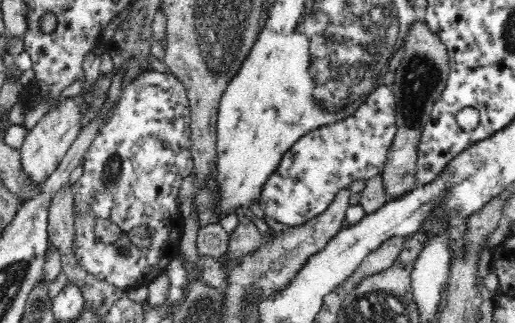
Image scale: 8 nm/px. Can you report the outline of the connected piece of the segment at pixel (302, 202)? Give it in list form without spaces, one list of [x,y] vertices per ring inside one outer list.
[[[378,84],[362,104],[342,120],[312,128],[308,134],[300,136],[294,144],[282,154],[280,164],[262,184],[258,202],[266,216],[282,222],[287,227],[297,227],[320,216],[344,189],[348,189],[355,180],[368,180],[382,172],[387,160],[388,150],[396,134],[395,96],[391,87]]]

